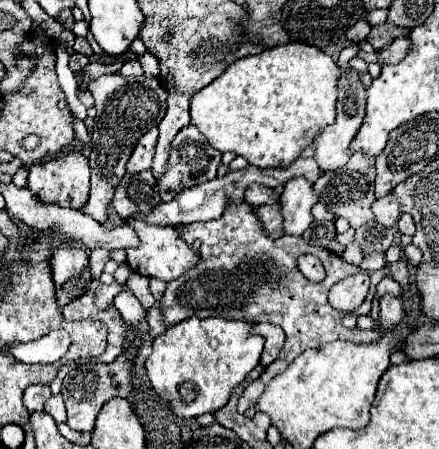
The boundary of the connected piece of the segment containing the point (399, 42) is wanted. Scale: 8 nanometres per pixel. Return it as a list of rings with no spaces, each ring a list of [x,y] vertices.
[[[397,38],[391,46],[379,50],[379,62],[381,64],[397,64],[409,52],[409,46],[411,46],[409,38]]]

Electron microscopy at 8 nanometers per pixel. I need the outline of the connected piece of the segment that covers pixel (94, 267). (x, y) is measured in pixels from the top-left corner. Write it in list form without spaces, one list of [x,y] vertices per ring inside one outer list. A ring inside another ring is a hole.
[[[97,248],[97,250],[91,252],[91,256],[89,256],[89,272],[91,272],[91,278],[93,278],[93,280],[99,280],[99,276],[101,276],[101,272],[103,272],[103,266],[105,266],[107,260],[109,260],[107,250]]]

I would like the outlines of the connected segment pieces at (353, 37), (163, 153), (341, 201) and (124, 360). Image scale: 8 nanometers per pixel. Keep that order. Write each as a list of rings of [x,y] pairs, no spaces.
[[[359,20],[359,22],[353,24],[353,28],[347,30],[347,38],[349,38],[351,42],[361,42],[361,40],[367,38],[369,30],[371,30],[369,22],[367,22],[367,20]]]
[[[177,90],[169,92],[167,98],[167,114],[159,124],[159,142],[157,142],[157,152],[153,158],[153,174],[155,178],[161,176],[161,170],[165,170],[165,162],[169,158],[169,148],[171,148],[171,140],[175,138],[175,134],[189,126],[191,118],[189,118],[189,98],[185,98],[183,94],[177,94]]]
[[[355,152],[349,158],[349,162],[333,174],[333,180],[331,180],[331,172],[325,172],[313,184],[313,190],[319,196],[319,202],[323,202],[329,212],[333,212],[335,216],[347,218],[353,228],[359,228],[365,222],[373,220],[371,204],[377,200],[373,192],[373,182],[375,182],[375,158],[365,158],[361,152]]]
[[[135,338],[135,342],[129,346],[129,350],[125,352],[125,356],[119,356],[115,362],[111,364],[93,364],[93,362],[83,362],[77,364],[73,370],[69,370],[69,374],[63,378],[63,388],[61,388],[61,396],[65,398],[65,406],[67,406],[67,424],[77,430],[77,432],[91,432],[93,430],[93,422],[101,410],[101,406],[115,398],[127,398],[131,392],[131,376],[129,376],[129,360],[135,358],[135,352],[139,350],[141,340]]]

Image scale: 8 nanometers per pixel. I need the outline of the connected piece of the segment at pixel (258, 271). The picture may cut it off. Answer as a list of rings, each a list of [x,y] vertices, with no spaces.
[[[247,202],[231,204],[219,220],[195,222],[187,228],[177,228],[177,232],[185,242],[199,246],[201,260],[187,274],[167,284],[159,302],[165,326],[179,324],[191,316],[223,316],[235,320],[243,318],[245,322],[279,324],[285,330],[287,340],[279,358],[241,394],[241,414],[257,402],[269,380],[283,372],[299,354],[339,340],[339,312],[327,302],[327,292],[335,282],[359,272],[359,266],[351,266],[337,254],[315,246],[315,256],[323,262],[327,276],[323,282],[307,280],[297,270],[297,256],[313,252],[313,246],[303,238],[293,236],[271,240],[265,236],[261,222],[255,218],[253,206]]]

